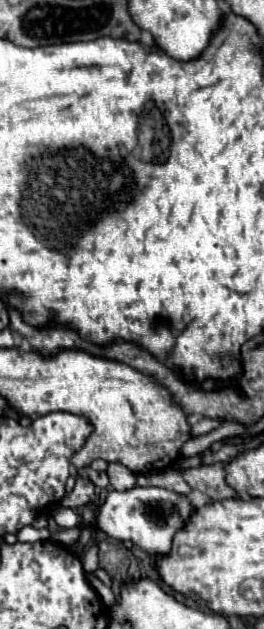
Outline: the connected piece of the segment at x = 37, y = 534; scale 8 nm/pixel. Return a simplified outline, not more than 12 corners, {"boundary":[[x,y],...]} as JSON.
{"boundary":[[29,527],[27,539],[21,541],[21,531],[17,533],[19,542],[27,543],[51,539],[49,529]]}

